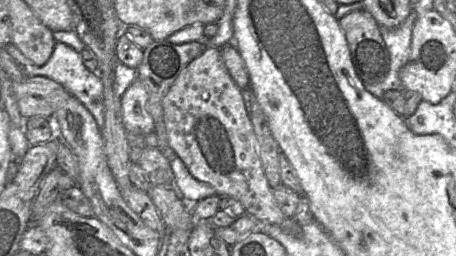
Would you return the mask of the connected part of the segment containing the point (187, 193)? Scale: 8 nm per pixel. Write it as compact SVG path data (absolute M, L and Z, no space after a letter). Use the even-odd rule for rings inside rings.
M173 155L169 161L174 174L174 187L188 204L216 195L216 190L213 187L191 175L177 155Z

